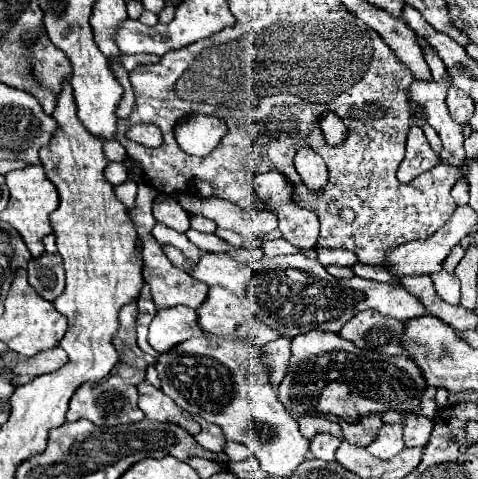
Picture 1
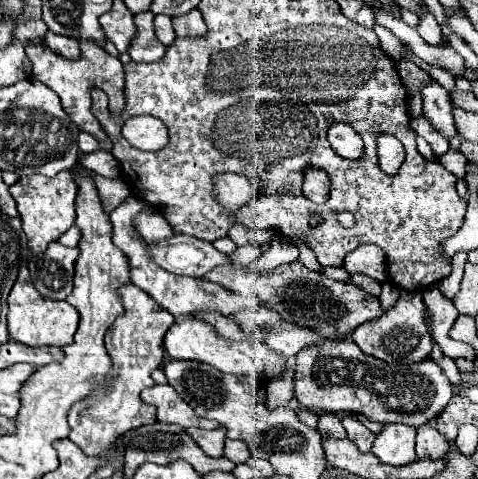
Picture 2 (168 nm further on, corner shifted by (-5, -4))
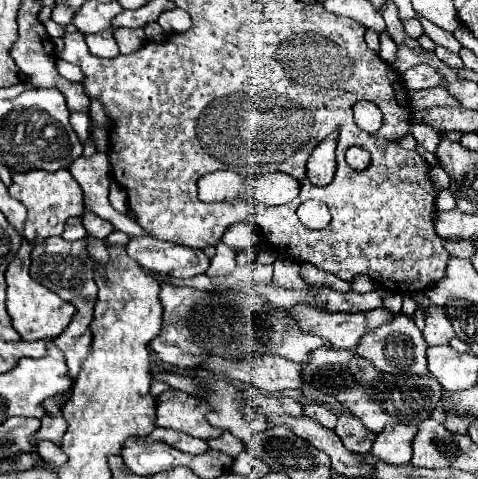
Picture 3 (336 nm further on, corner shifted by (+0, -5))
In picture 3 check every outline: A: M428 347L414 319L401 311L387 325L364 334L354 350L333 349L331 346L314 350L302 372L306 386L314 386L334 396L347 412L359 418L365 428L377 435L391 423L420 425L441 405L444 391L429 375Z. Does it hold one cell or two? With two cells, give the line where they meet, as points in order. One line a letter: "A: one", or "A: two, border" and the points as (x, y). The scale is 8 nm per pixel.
A: two, border (354, 350), (360, 356), (365, 357), (380, 372), (406, 374), (409, 376), (428, 376)

